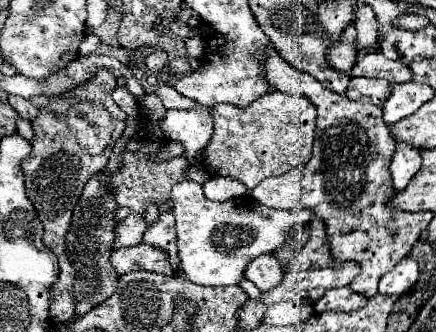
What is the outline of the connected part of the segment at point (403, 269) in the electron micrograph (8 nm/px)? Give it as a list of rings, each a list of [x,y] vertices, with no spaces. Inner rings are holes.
[[[402,259],[390,273],[380,279],[378,293],[382,295],[402,295],[414,287],[418,281],[418,265],[414,259]]]

